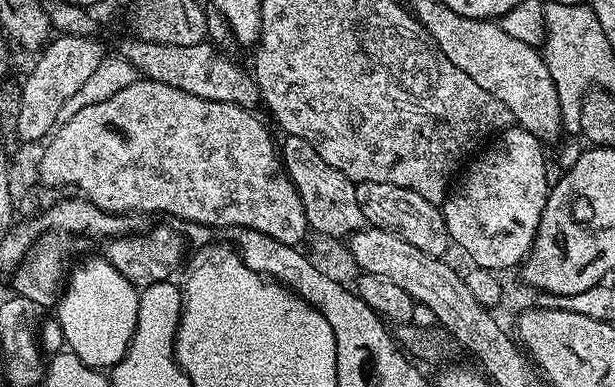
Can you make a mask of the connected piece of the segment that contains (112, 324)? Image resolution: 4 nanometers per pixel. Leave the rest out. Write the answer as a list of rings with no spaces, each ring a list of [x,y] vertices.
[[[106,258],[90,259],[78,266],[71,277],[69,274],[56,305],[58,323],[69,352],[78,355],[92,369],[110,369],[120,362],[128,350],[134,327],[137,325],[138,297],[139,290],[135,285]]]

